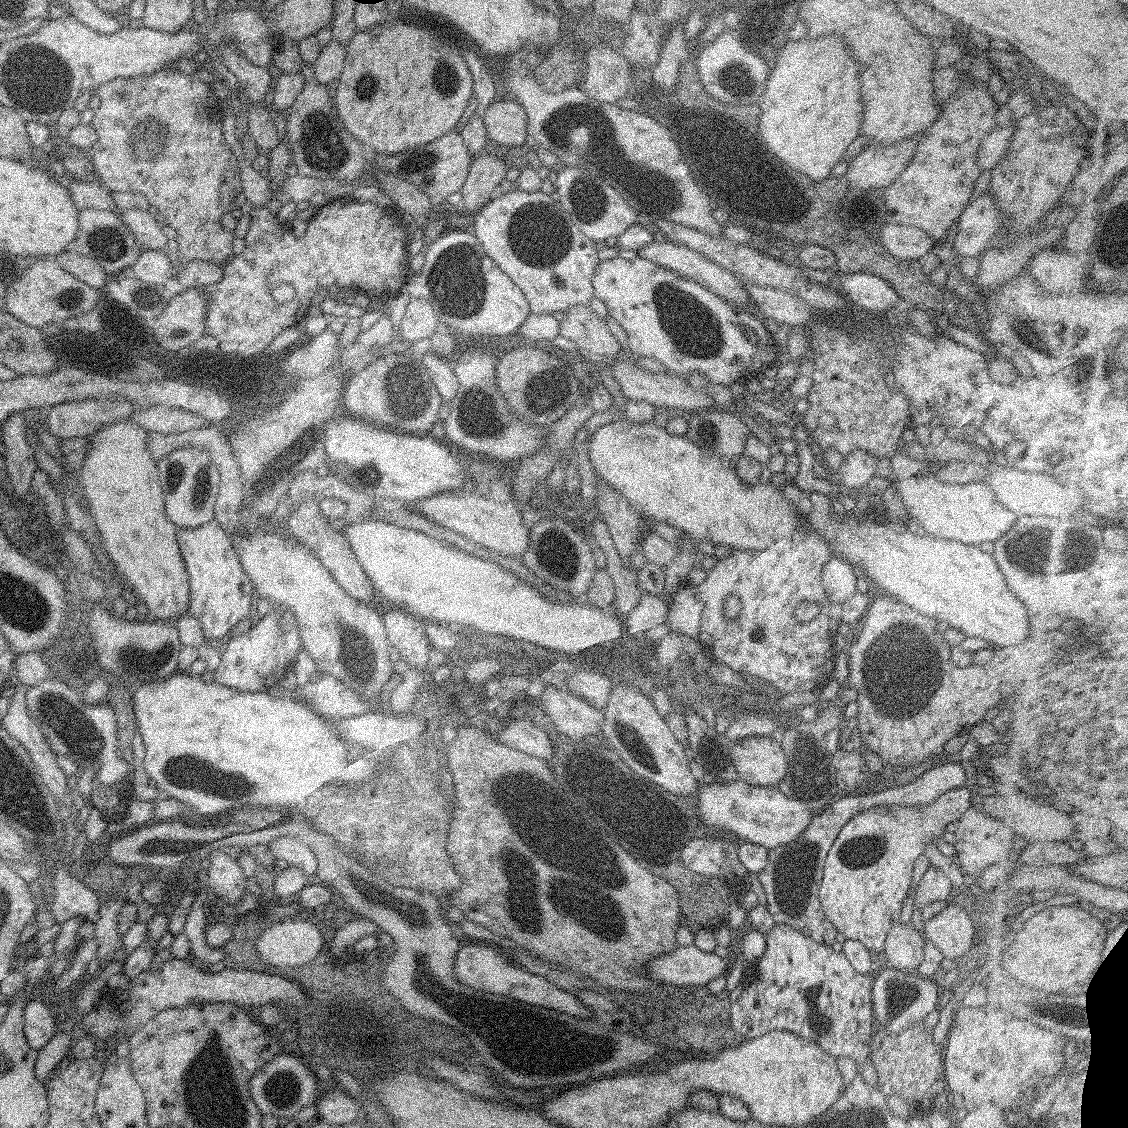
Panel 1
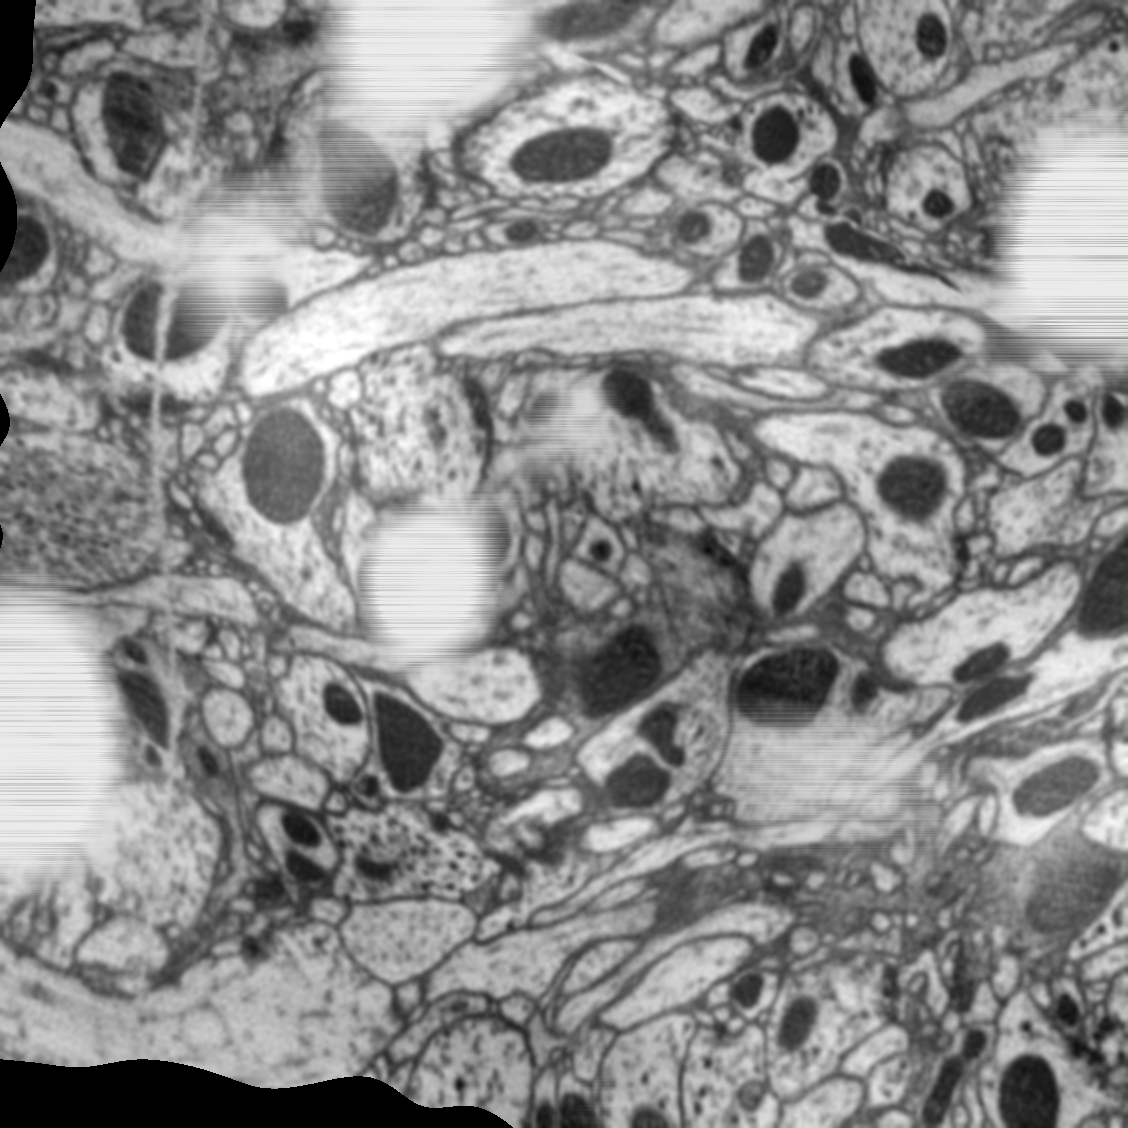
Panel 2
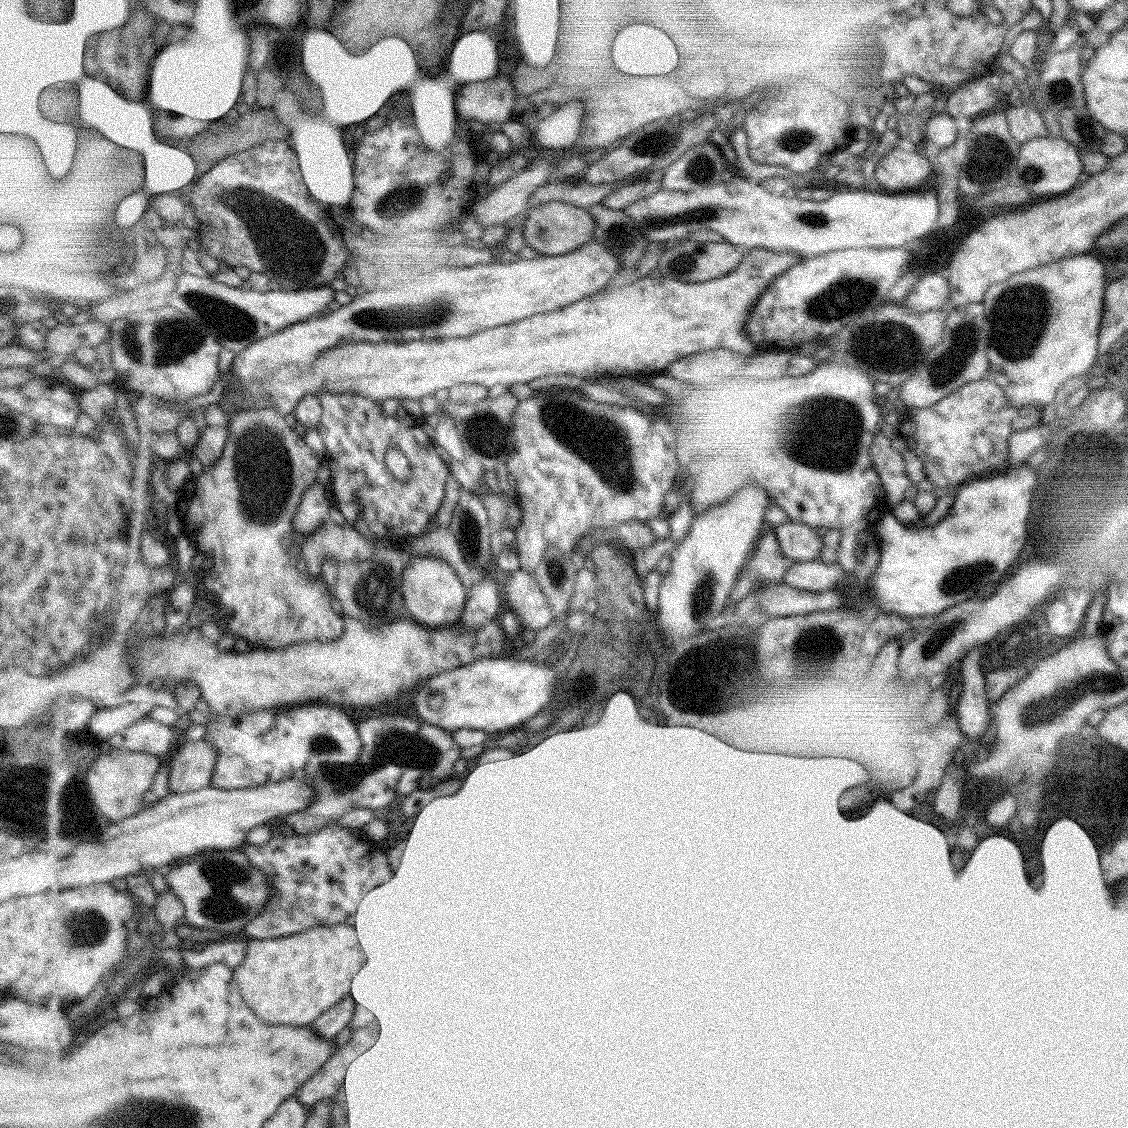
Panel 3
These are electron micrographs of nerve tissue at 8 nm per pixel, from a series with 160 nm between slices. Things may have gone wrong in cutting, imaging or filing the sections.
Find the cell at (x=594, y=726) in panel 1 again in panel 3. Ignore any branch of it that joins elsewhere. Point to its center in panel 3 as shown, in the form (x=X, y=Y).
(x=523, y=595)

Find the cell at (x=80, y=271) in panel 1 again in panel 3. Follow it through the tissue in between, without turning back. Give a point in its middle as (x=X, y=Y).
(x=1023, y=123)

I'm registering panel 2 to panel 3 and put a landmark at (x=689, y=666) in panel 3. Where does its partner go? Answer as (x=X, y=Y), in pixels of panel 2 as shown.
(x=753, y=677)

